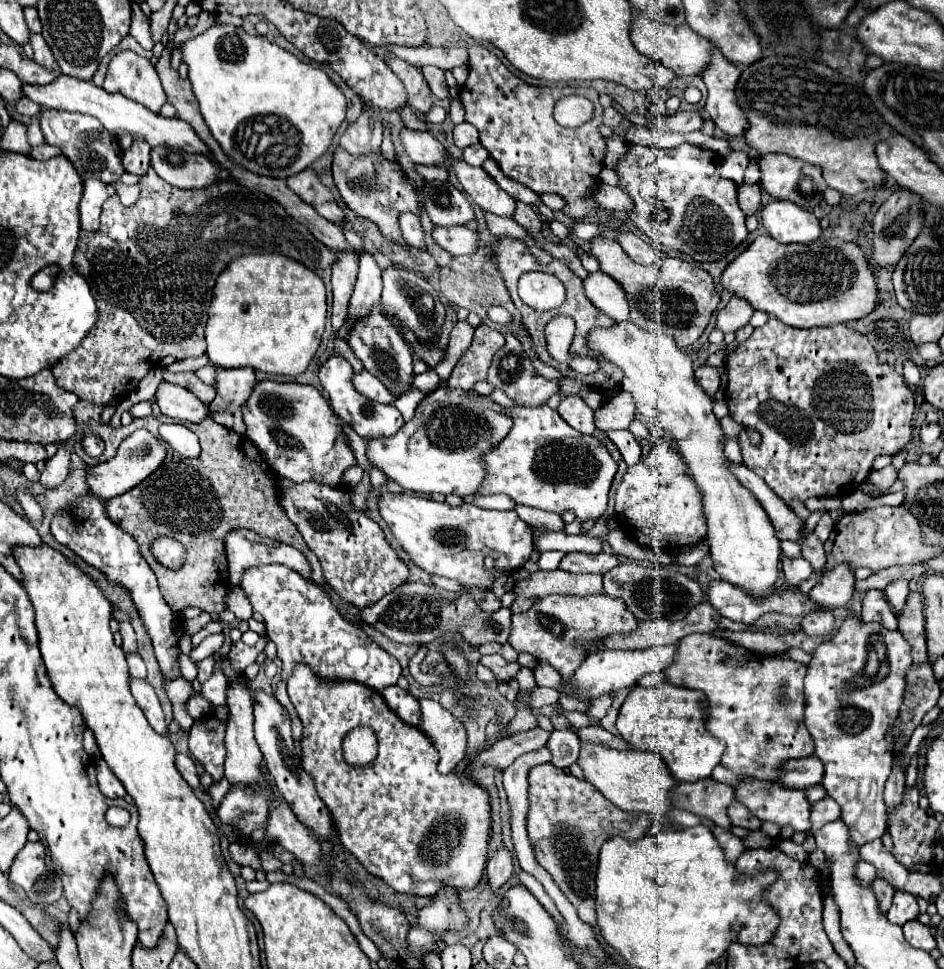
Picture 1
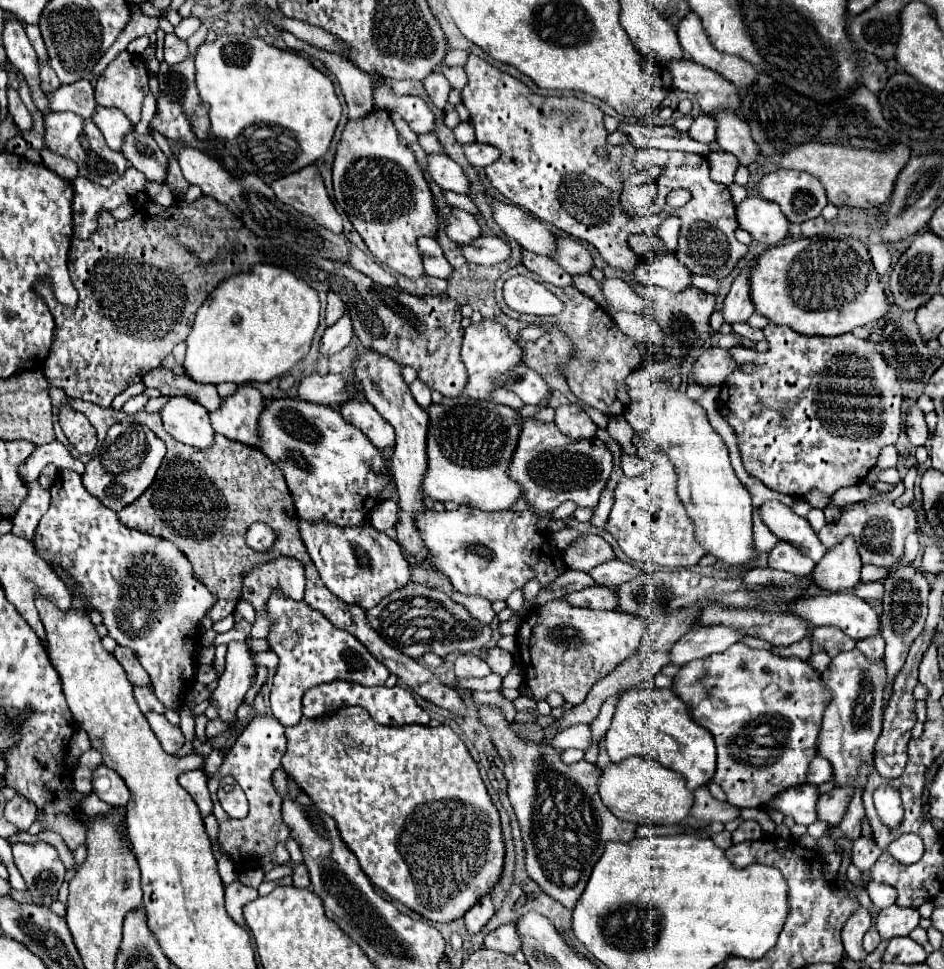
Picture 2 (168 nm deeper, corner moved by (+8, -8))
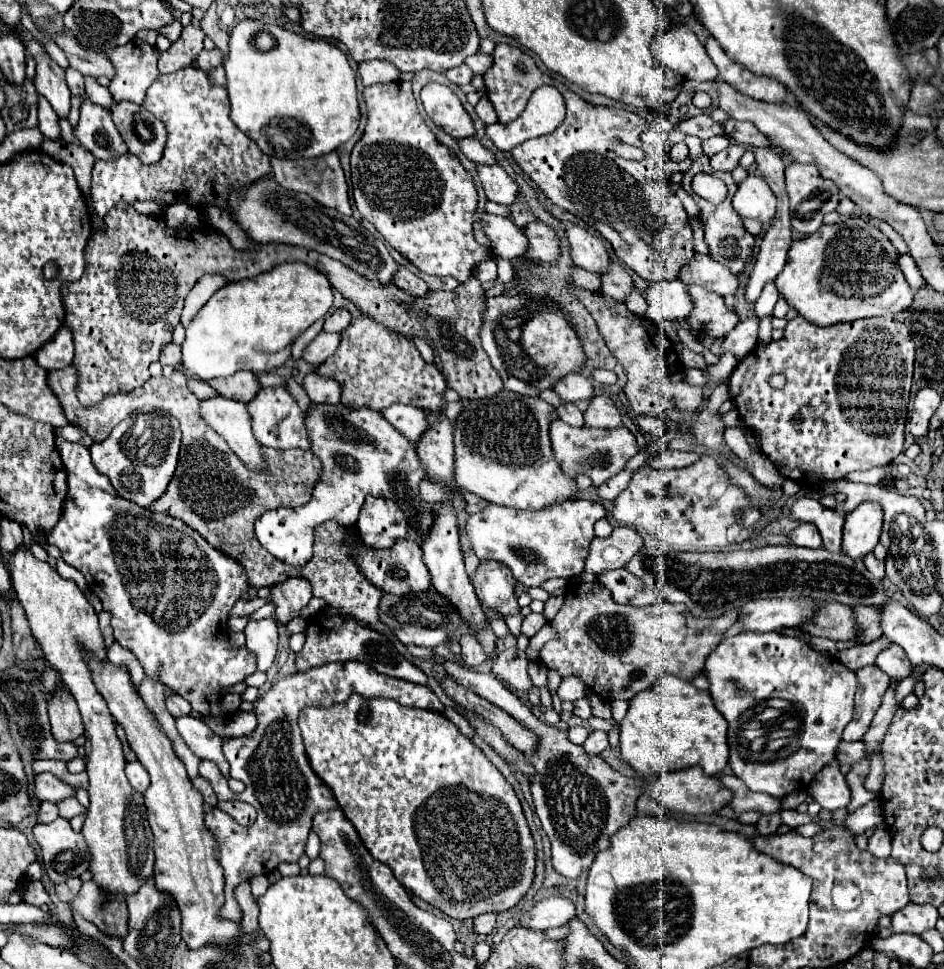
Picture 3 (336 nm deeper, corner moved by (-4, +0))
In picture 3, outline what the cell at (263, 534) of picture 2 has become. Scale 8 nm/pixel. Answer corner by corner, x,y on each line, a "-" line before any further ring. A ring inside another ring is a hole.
311,404
305,424
311,438
311,450
323,462
323,476
317,482
309,504
301,508
269,510
255,522
255,534
263,548
285,564
305,566
305,562
313,558
313,528
325,520
353,526
367,494
395,500
395,504
405,512
405,520
415,532
417,542
425,540
435,522
435,514
433,506
423,502
419,496
419,484
427,472
417,458
413,442
393,428
379,412
347,410
341,404
-
337,414
341,416
341,430
337,428

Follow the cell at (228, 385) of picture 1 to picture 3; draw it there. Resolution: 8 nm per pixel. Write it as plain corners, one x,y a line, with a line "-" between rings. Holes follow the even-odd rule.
275,386
275,388
263,388
257,398
253,398
249,406
249,414
253,418
253,430
255,438
269,448
301,448
309,450
309,434
305,426
305,412
297,406
295,398
289,394
287,388

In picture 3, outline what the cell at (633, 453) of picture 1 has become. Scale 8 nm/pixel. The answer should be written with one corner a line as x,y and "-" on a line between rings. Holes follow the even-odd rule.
665,450
661,452
651,466
657,470
667,470
667,468
685,468
695,464
697,460
701,460
701,454
697,452
675,452
675,450

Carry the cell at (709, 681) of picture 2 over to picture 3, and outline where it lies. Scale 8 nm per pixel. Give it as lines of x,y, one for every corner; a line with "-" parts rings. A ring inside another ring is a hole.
741,632
723,640
707,658
705,676
715,708
729,722
729,766
749,790
785,798
789,792
807,788
815,774
835,758
843,728
853,714
857,676
835,656
813,650
807,642
777,632

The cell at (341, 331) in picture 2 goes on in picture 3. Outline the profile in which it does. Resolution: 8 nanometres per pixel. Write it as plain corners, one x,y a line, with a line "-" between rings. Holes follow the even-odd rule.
319,332
319,336
305,346
305,356
303,356
305,362
319,366
321,362
325,362
325,358
329,358
333,354
337,342
341,342
341,334

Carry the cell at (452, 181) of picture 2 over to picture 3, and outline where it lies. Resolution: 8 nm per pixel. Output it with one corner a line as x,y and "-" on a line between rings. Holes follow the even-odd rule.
477,166
479,180
491,202
511,206
519,196
519,184
501,166

